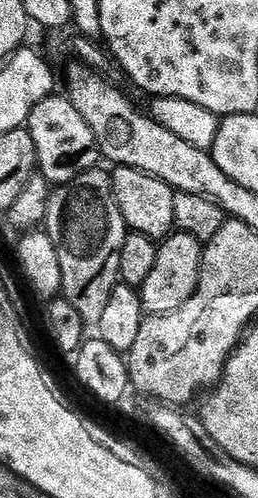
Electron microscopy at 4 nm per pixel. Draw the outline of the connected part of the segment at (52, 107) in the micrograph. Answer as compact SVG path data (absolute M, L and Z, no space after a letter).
M48 93L31 109L31 116L25 124L27 132L33 137L33 145L37 149L37 171L51 182L51 185L68 183L81 173L94 171L100 166L99 146L93 137L93 129L85 125L85 117L77 113L77 109L66 94Z

